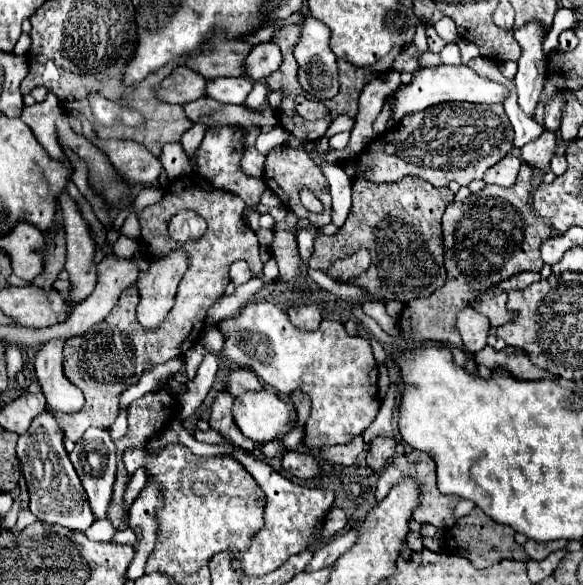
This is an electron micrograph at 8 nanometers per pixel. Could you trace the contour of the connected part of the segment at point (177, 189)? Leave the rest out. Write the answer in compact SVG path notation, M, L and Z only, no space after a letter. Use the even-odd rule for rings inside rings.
M187 174L171 184L161 202L147 206L139 214L141 242L145 244L151 260L165 258L173 250L183 250L189 256L189 268L179 284L173 310L157 330L149 332L137 324L135 308L139 304L139 294L137 288L133 288L127 290L127 294L121 294L115 308L103 322L87 330L83 336L75 336L65 342L65 376L85 394L85 404L79 412L57 416L65 438L77 442L91 426L107 430L115 422L115 414L119 414L119 394L139 382L139 376L147 362L163 364L171 358L183 356L191 346L199 342L205 312L217 298L223 296L225 286L229 284L229 266L235 260L247 260L251 272L255 276L261 274L263 264L259 260L259 240L257 234L245 224L243 210L245 202L241 198L235 198L235 194L211 186L211 182L207 182L199 174ZM179 210L195 210L207 220L207 232L199 240L177 244L169 238L167 224L171 216L175 216Z

